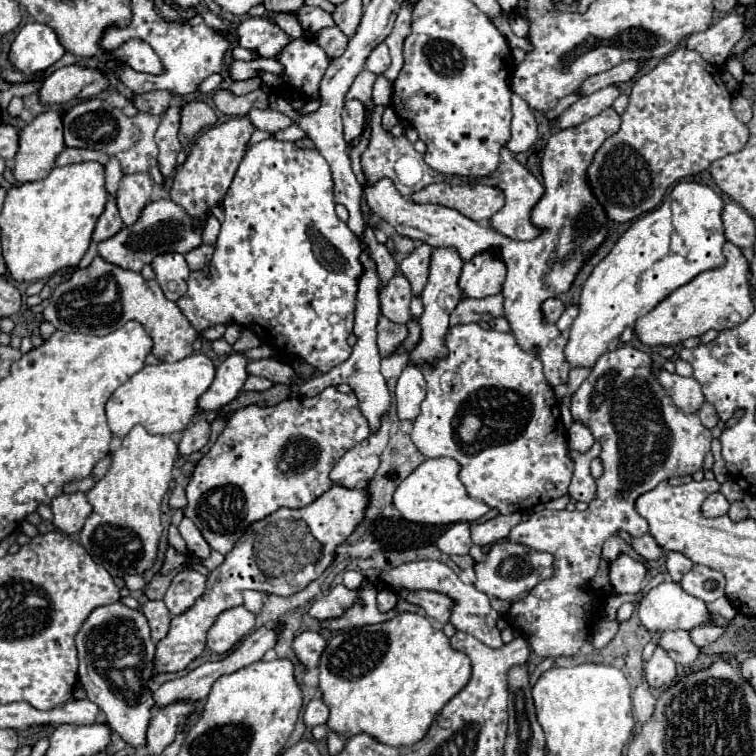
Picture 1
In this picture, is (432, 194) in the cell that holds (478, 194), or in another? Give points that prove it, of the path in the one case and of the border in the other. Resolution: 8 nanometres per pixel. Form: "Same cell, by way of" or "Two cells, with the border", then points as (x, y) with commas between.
Same cell, by way of (455, 197)

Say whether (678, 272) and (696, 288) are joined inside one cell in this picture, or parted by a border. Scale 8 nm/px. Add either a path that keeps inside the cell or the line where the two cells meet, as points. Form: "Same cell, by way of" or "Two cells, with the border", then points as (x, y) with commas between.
Two cells, with the border (656, 306), (667, 295), (673, 293), (675, 289), (679, 289), (685, 283), (689, 283), (699, 273), (724, 267), (726, 262)

